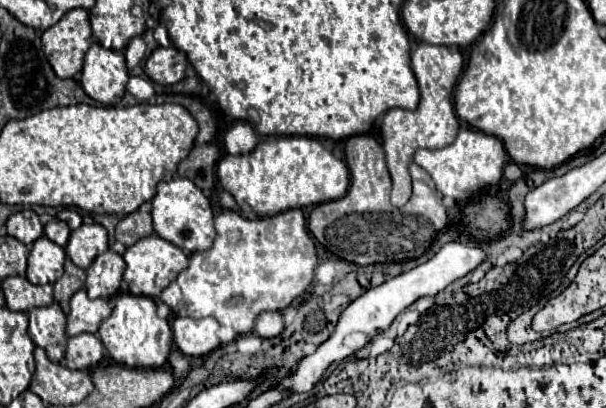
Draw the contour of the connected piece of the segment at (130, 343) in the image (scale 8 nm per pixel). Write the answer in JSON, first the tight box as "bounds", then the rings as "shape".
{"bounds":[99,294,173,368],"shape":[[[119,294],[115,298],[111,316],[101,322],[99,338],[103,346],[109,350],[111,358],[123,366],[159,368],[167,362],[173,334],[169,322],[157,316],[157,306],[151,298],[135,294]]]}

